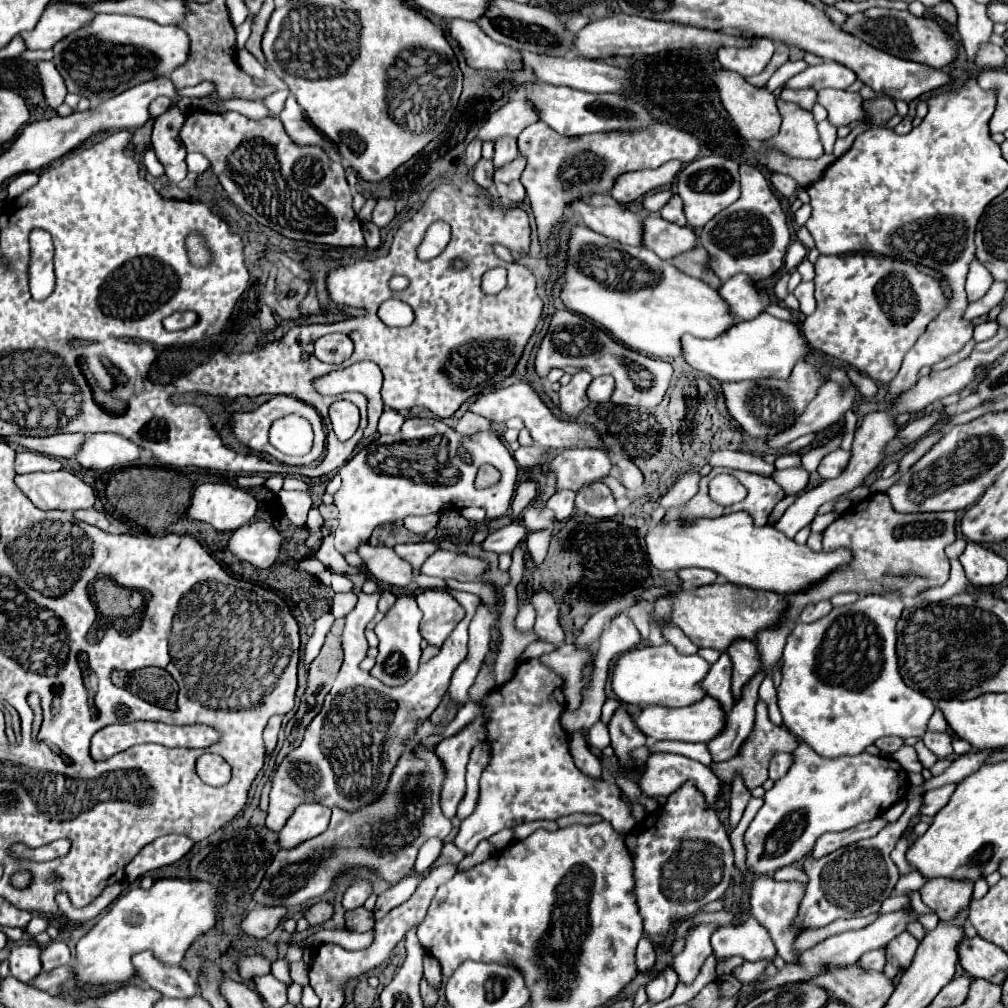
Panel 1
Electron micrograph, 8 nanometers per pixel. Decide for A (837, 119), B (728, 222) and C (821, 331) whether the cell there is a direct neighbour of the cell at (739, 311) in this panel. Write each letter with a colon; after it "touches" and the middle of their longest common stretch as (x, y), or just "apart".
A: apart
B: touches (741, 273)
C: apart

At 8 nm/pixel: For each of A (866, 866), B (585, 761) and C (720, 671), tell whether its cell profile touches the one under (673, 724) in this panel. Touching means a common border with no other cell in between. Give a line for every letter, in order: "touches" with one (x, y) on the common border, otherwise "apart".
A: apart
B: apart
C: touches (718, 702)

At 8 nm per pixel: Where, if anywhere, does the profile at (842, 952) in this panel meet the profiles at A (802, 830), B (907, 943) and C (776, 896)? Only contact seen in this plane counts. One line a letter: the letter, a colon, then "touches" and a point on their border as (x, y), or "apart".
A: apart
B: touches (894, 937)
C: touches (796, 963)

